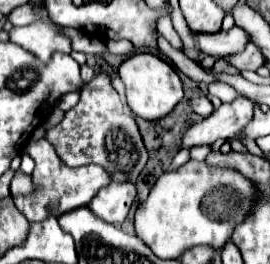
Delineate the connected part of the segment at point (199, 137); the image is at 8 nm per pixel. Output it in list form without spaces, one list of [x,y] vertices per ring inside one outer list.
[[[239,98],[231,104],[221,104],[211,116],[187,128],[181,140],[181,148],[209,146],[219,138],[225,140],[227,136],[235,136],[241,132],[241,128],[245,128],[247,120],[251,120],[251,114],[253,102],[247,98]]]

